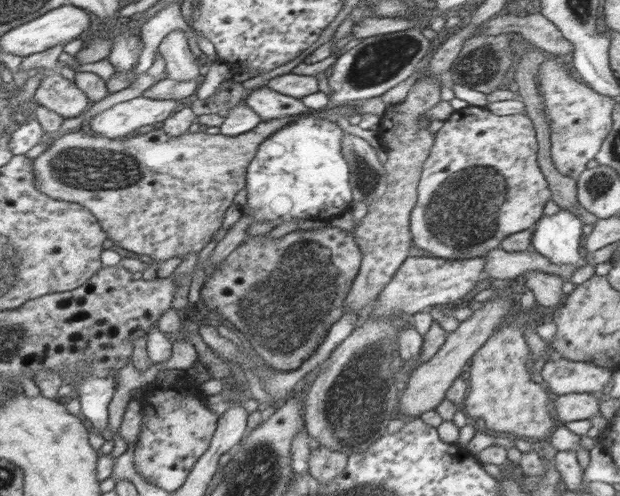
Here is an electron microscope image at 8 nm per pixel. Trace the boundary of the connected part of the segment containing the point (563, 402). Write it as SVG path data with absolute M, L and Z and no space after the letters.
M565 393L553 396L552 409L559 424L591 419L599 413L601 400L592 393Z

